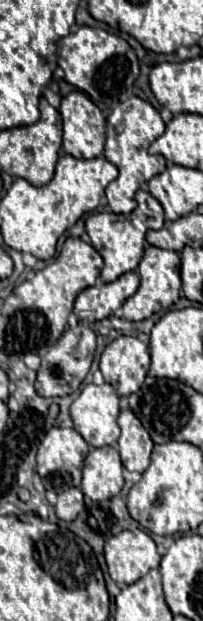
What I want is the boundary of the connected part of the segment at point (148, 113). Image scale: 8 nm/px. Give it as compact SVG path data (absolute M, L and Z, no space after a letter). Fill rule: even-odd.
M130 97L128 101L120 103L108 117L104 155L120 171L118 177L106 187L106 199L114 213L122 213L122 215L132 213L136 207L134 195L140 189L140 185L150 181L160 171L166 171L166 159L154 157L148 153L148 147L152 145L154 139L158 139L164 133L164 129L166 129L166 125L162 121L160 113L150 103L142 101L140 97Z

